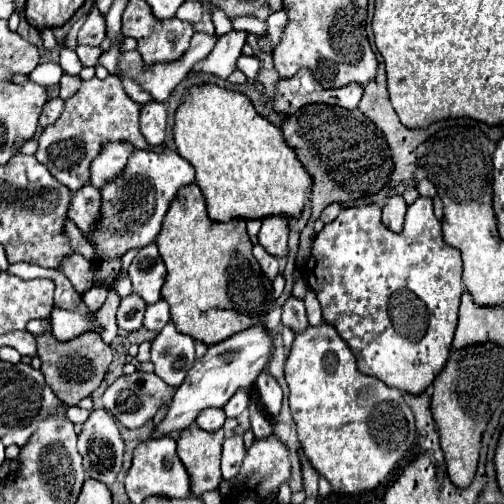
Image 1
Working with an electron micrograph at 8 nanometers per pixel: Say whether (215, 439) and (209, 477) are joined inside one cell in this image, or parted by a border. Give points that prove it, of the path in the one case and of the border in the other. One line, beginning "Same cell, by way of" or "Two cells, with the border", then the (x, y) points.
Same cell, by way of (215, 458)

